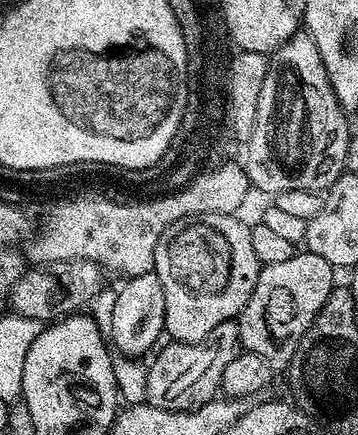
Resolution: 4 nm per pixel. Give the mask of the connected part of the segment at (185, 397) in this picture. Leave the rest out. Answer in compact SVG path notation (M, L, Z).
M235 322L218 325L218 329L214 329L200 343L165 342L155 352L156 360L148 367L146 402L152 407L171 411L193 411L206 405L217 398L224 381L226 365L234 361L240 350L240 333Z

